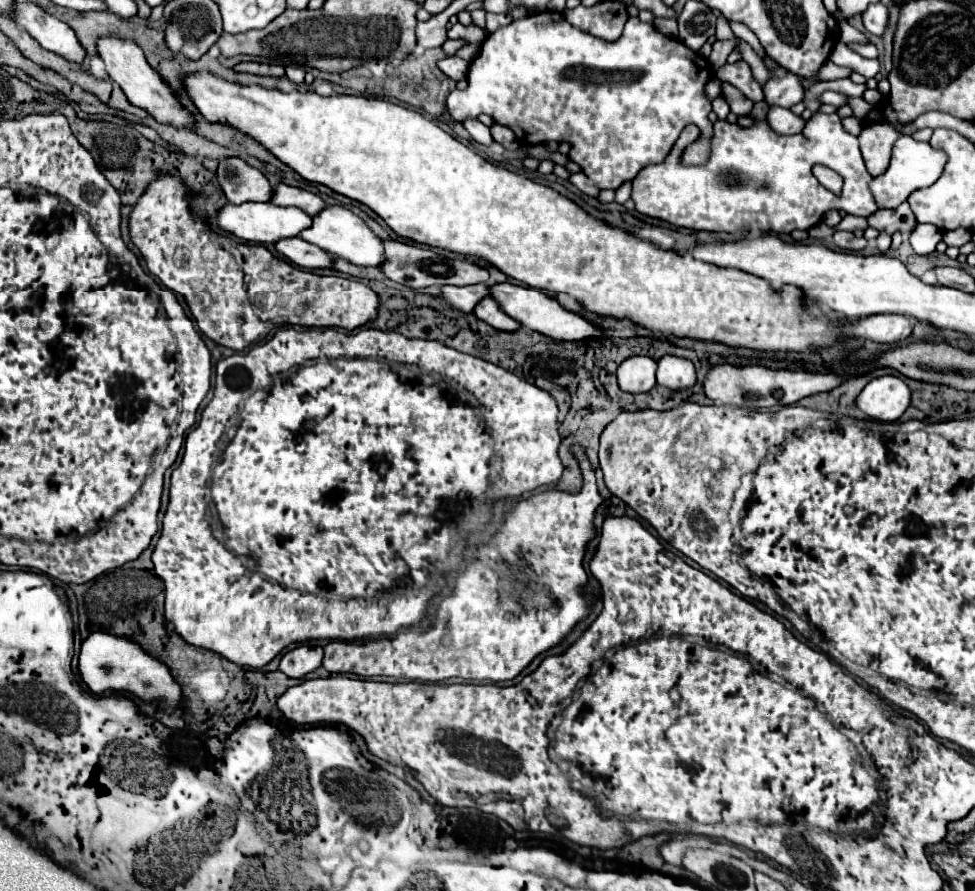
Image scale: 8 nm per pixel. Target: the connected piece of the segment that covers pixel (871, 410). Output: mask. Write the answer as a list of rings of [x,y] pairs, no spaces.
[[[897,375],[875,377],[857,397],[857,405],[879,421],[897,421],[911,405],[911,389]]]

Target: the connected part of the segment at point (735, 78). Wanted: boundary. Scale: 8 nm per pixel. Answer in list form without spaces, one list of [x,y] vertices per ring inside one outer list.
[[[737,61],[733,65],[723,65],[717,69],[717,79],[735,85],[743,91],[751,101],[763,101],[763,85],[753,77],[749,65],[745,61]]]

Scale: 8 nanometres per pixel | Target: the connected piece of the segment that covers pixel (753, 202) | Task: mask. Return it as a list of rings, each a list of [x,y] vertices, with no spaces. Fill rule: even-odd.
[[[815,113],[803,133],[791,137],[775,133],[767,119],[753,121],[747,129],[737,123],[717,121],[707,163],[683,165],[683,151],[697,139],[699,129],[687,125],[665,161],[643,169],[633,179],[631,199],[635,211],[695,231],[745,235],[747,231],[791,233],[795,229],[811,229],[829,209],[857,217],[869,217],[879,209],[869,189],[873,177],[865,169],[859,141],[843,129],[837,115]],[[815,165],[825,165],[843,177],[841,195],[833,195],[817,181],[813,175]]]

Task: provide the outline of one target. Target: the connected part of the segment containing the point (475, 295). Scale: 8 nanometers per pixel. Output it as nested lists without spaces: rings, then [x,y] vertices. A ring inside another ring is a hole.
[[[477,283],[477,285],[465,285],[465,287],[441,287],[443,297],[459,311],[463,313],[473,313],[475,305],[489,295],[489,285],[487,283]]]

